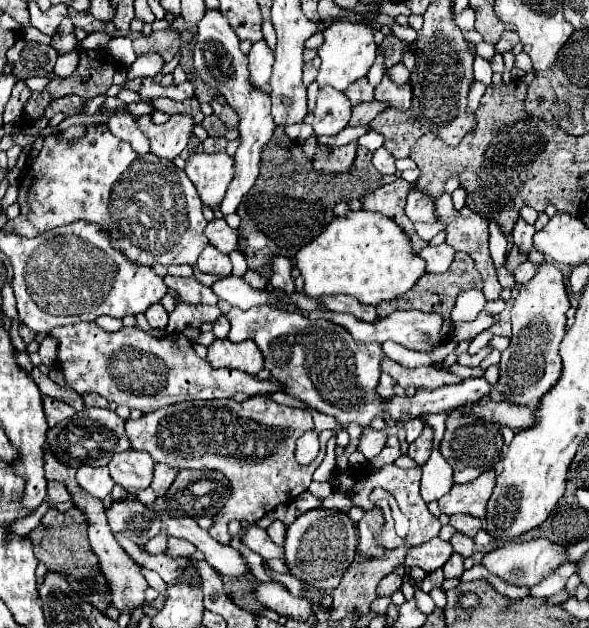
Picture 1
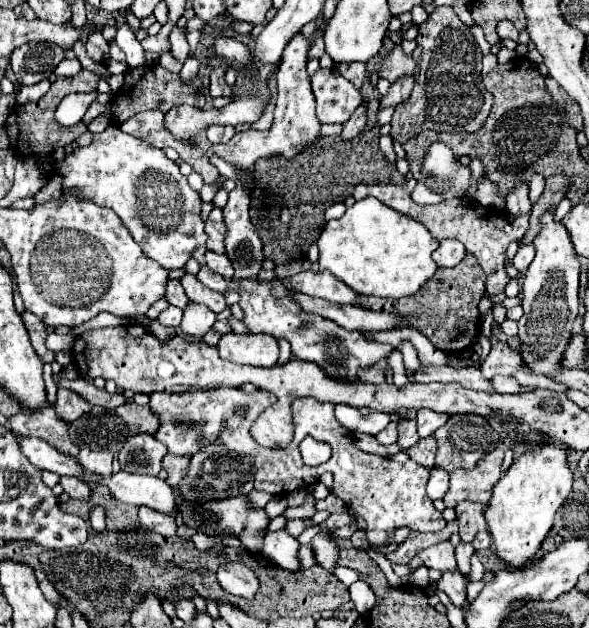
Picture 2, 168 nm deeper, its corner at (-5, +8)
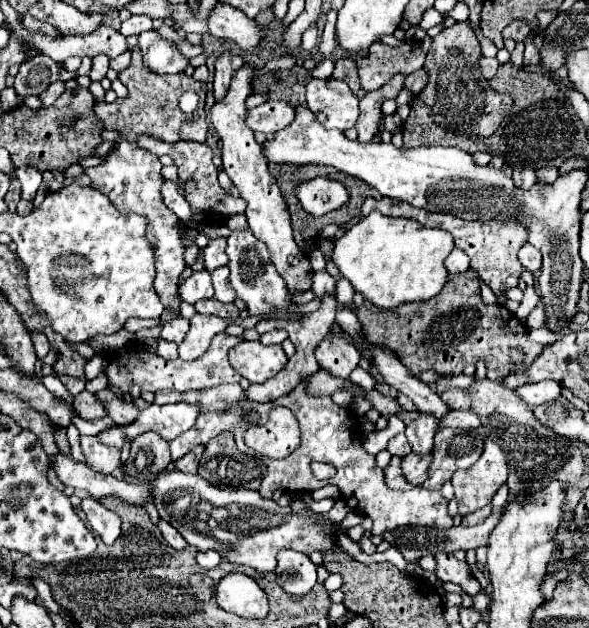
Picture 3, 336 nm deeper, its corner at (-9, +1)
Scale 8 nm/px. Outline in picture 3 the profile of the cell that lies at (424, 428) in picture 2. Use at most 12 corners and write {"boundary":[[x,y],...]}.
{"boundary":[[449,411],[439,429],[477,429],[479,415],[471,411]]}

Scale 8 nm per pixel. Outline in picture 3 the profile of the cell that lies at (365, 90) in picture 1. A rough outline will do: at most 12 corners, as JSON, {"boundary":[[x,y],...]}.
{"boundary":[[351,57],[335,61],[333,79],[359,93],[357,63]]}

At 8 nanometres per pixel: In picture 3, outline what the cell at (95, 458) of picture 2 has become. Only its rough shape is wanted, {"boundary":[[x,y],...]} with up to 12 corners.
{"boundary":[[81,435],[87,465],[111,475],[121,465],[117,447]]}

